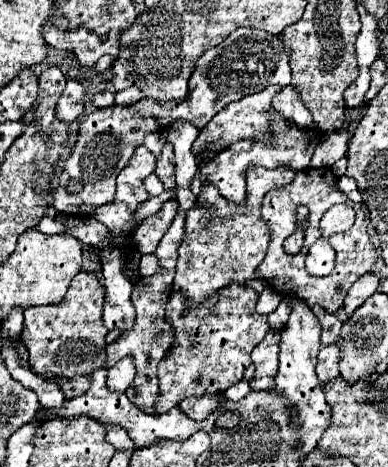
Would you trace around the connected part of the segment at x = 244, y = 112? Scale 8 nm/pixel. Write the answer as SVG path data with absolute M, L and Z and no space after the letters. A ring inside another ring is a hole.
M265 87L259 93L247 95L231 105L227 105L225 109L221 109L205 129L201 129L197 141L195 141L195 155L201 153L201 147L205 143L211 143L211 147L215 151L227 149L231 143L237 143L239 139L271 139L271 133L267 131L267 119L269 119L269 109L271 109L271 99L275 93L279 93L281 87Z

